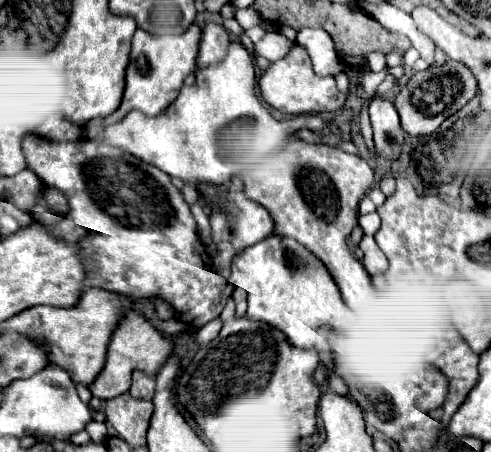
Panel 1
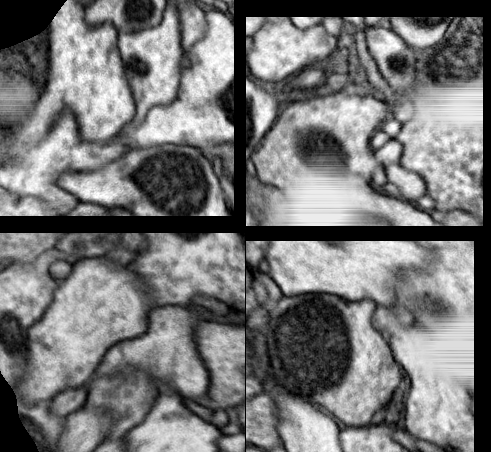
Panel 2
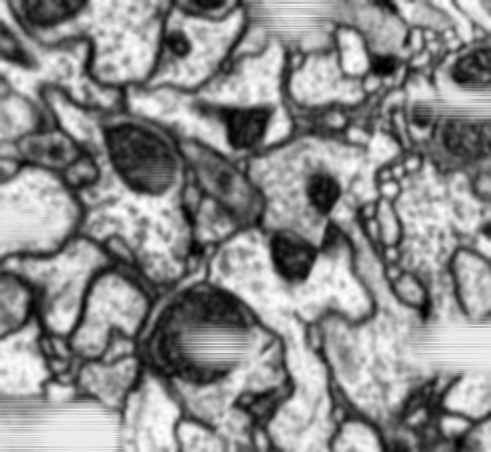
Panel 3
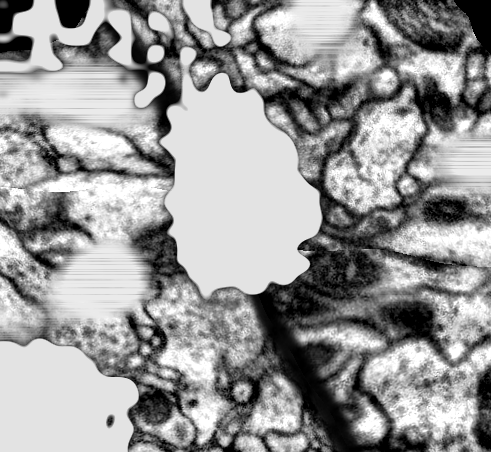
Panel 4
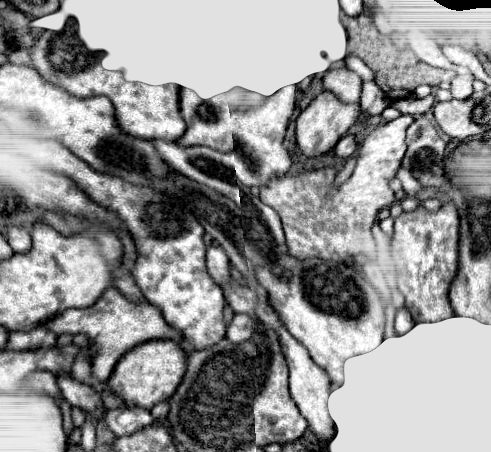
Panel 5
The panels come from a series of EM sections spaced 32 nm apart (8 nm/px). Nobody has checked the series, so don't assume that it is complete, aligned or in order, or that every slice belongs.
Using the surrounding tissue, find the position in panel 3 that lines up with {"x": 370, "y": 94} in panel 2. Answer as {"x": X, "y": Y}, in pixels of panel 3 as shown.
{"x": 390, "y": 130}

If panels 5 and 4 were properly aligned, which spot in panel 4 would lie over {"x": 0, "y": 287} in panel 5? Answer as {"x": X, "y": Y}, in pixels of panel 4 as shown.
{"x": 402, "y": 136}

